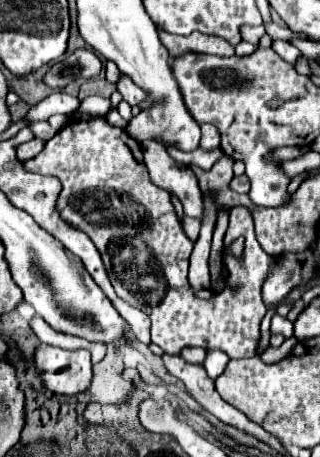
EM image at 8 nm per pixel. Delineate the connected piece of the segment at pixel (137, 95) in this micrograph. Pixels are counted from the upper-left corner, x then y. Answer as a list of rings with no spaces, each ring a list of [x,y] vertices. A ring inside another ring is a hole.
[[[121,77],[121,81],[117,83],[117,87],[119,87],[119,93],[123,95],[123,99],[131,107],[135,107],[135,105],[139,105],[139,103],[143,103],[147,99],[147,91],[143,91],[141,87],[137,87],[129,77]]]

